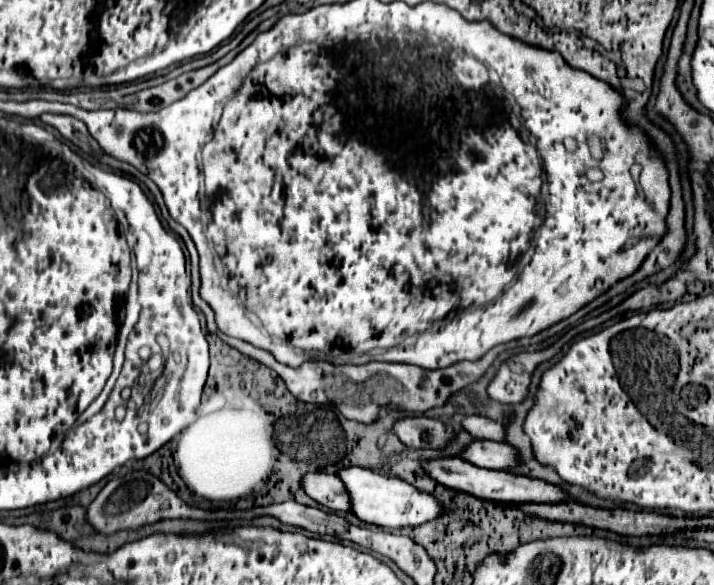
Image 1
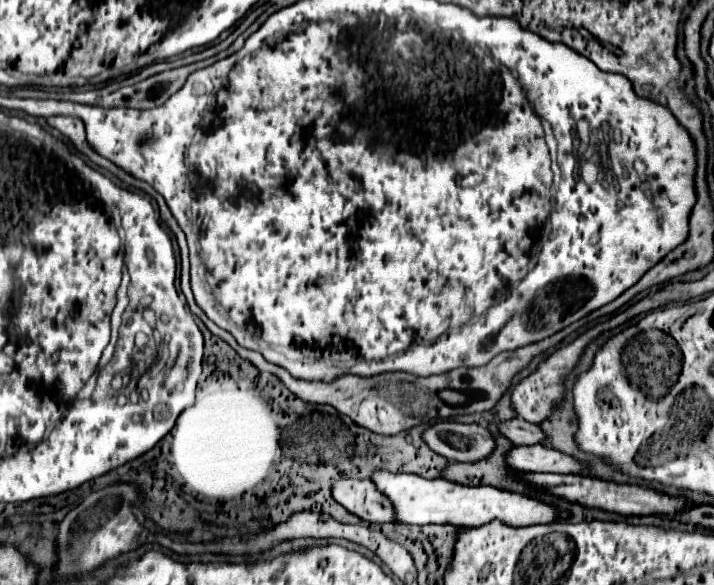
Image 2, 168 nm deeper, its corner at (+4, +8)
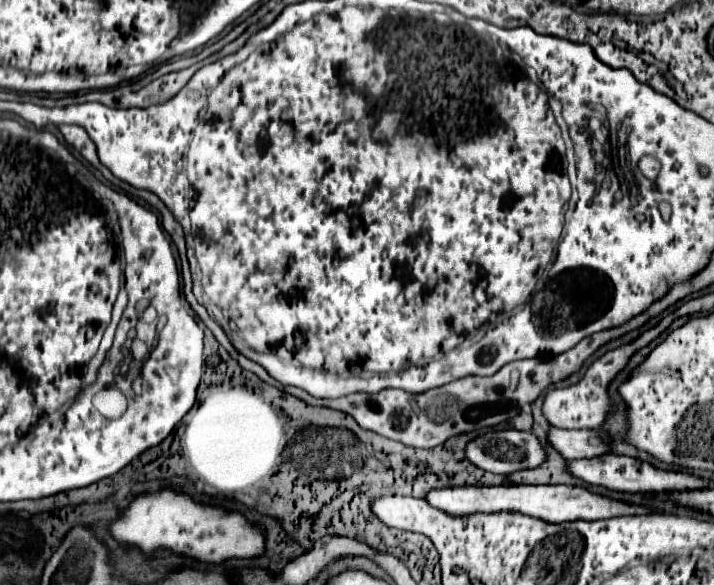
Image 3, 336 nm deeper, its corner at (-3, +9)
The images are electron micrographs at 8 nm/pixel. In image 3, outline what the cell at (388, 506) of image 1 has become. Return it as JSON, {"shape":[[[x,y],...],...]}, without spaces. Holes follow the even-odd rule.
{"shape":[[[497,485],[497,487],[441,487],[425,493],[425,501],[453,517],[467,517],[473,513],[523,513],[535,519],[543,519],[547,523],[563,523],[563,521],[579,521],[579,519],[607,519],[617,515],[643,515],[649,513],[645,507],[633,507],[621,501],[613,501],[601,495],[595,495],[583,487],[567,487],[567,485]]]}

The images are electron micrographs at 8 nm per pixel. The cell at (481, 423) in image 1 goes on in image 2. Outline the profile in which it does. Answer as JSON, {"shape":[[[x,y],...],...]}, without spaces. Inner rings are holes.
{"shape":[[[512,418],[504,426],[500,426],[502,434],[510,438],[518,446],[532,446],[532,444],[544,444],[544,432],[540,430],[538,424],[530,424],[524,418]]]}

